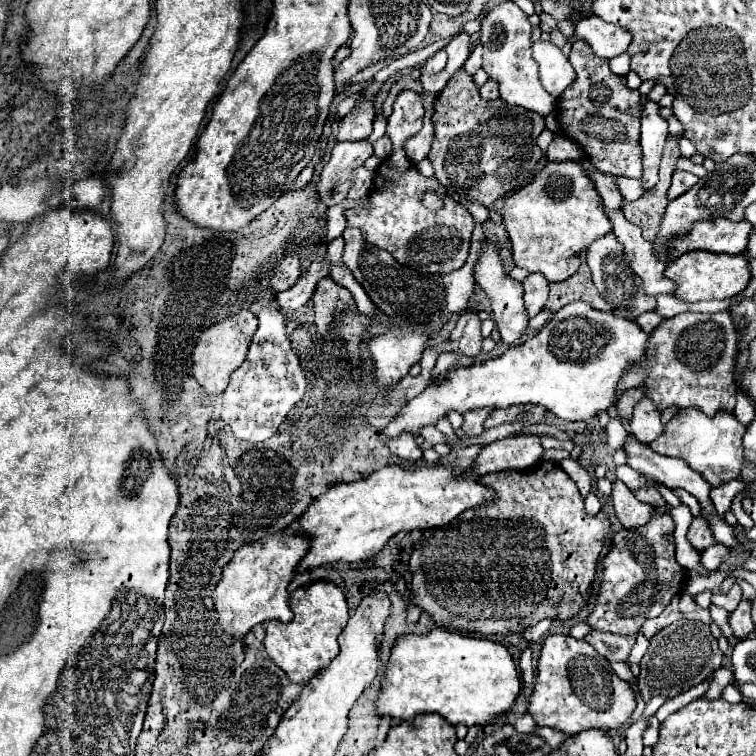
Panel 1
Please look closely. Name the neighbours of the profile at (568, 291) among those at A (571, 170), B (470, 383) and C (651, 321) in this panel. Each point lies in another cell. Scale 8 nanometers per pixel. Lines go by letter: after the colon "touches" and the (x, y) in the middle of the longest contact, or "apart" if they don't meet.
A: touches (574, 272)
B: touches (583, 302)
C: apart

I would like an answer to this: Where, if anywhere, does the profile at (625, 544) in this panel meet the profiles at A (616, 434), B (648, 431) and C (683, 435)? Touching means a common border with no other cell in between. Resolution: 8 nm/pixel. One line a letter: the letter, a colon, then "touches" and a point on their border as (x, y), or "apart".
A: apart
B: apart
C: apart

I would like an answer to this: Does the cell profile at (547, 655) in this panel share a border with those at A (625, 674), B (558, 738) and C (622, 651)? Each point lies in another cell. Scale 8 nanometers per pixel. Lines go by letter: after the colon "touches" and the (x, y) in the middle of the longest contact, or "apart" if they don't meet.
A: touches (617, 674)
B: touches (555, 728)
C: touches (597, 651)

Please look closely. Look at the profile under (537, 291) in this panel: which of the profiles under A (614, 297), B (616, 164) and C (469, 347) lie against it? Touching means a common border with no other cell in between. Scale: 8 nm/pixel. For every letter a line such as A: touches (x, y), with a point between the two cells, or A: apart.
A: apart
B: apart
C: apart

